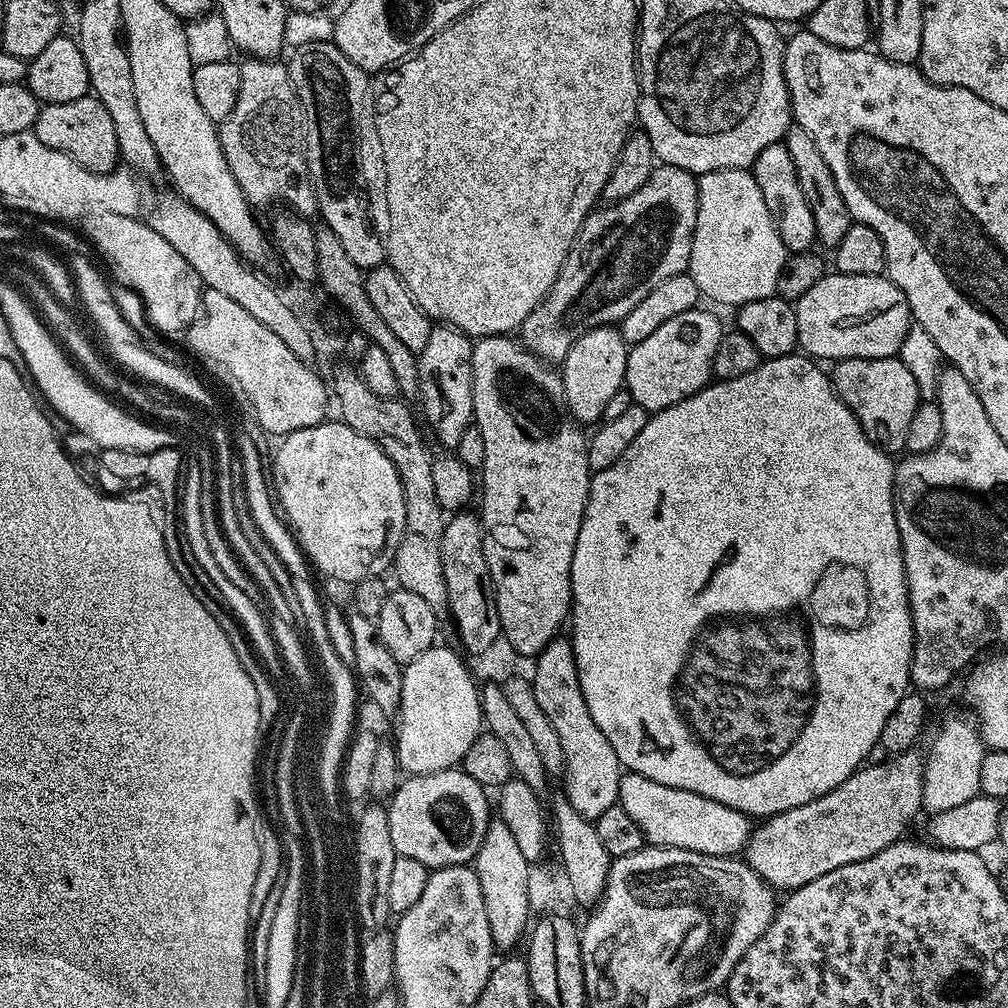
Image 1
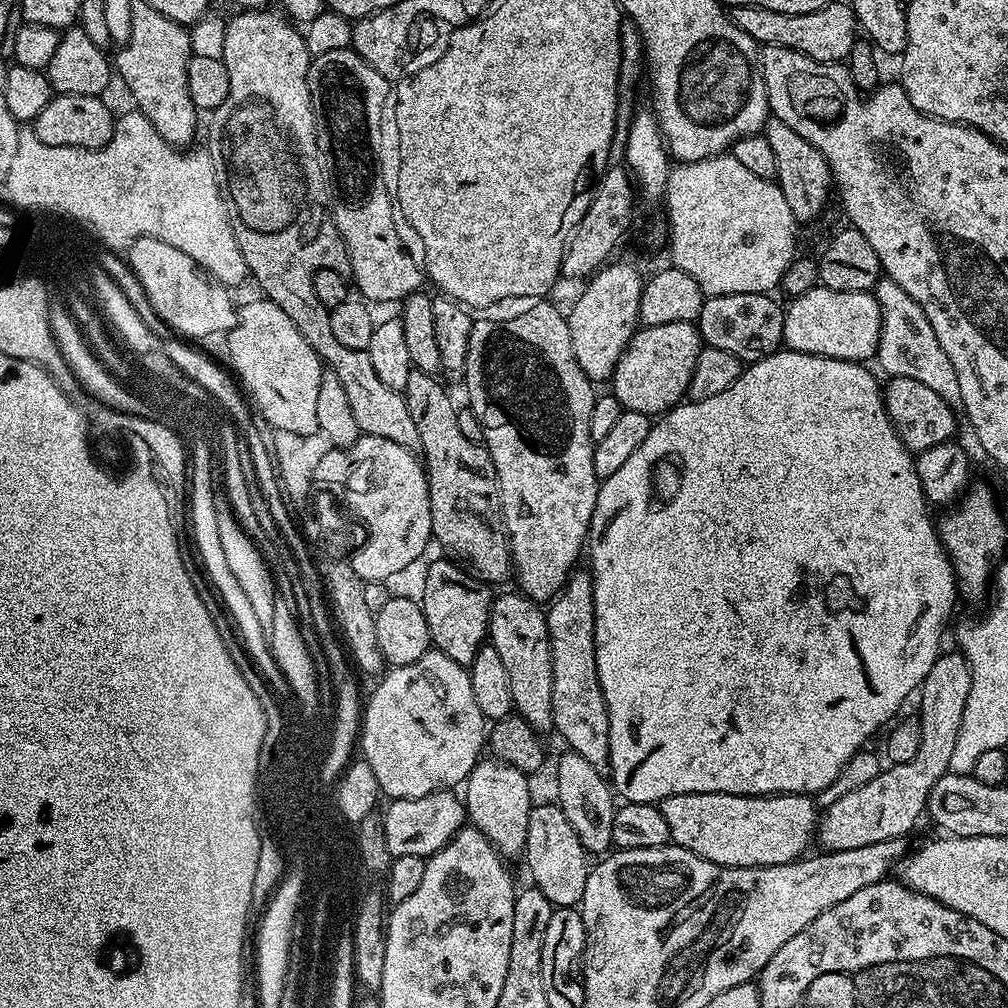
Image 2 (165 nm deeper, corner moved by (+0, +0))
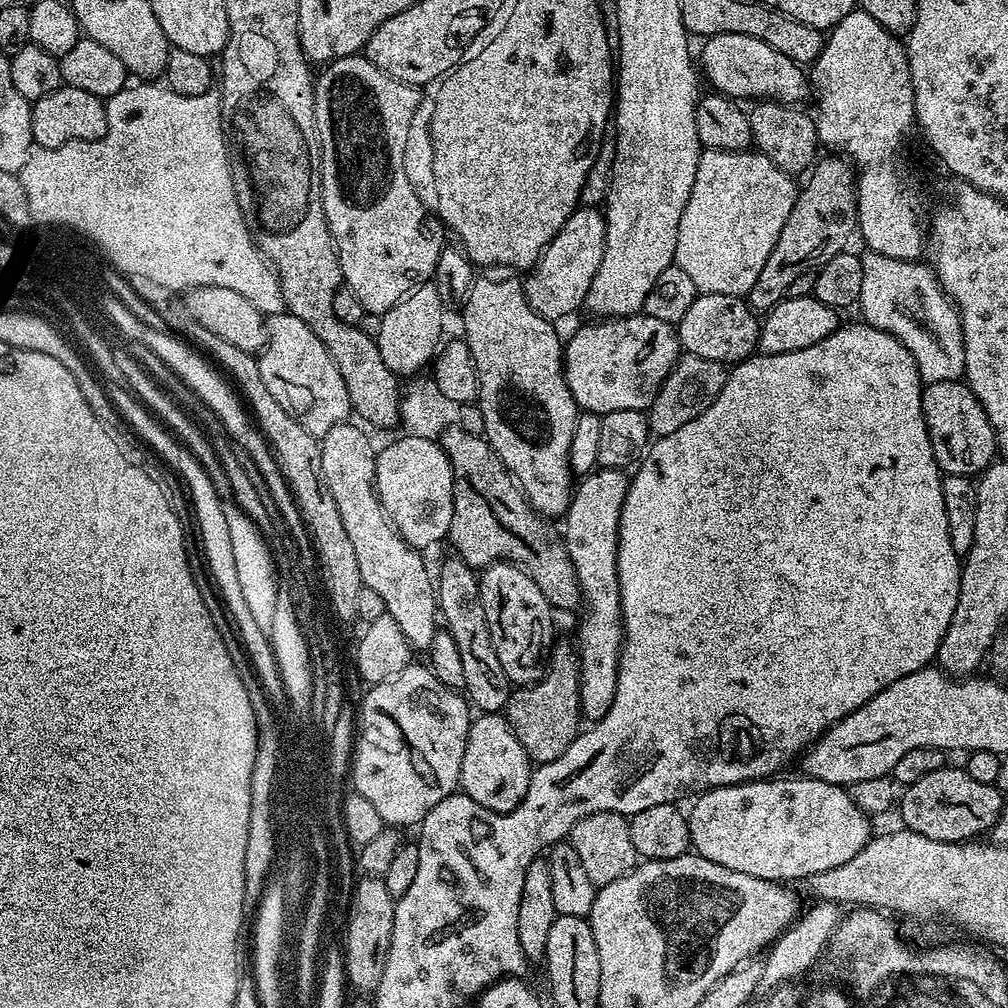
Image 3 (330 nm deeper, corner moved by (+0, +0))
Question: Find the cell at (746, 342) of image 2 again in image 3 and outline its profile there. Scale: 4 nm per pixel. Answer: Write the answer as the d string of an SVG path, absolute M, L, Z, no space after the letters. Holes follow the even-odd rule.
M705 292L697 295L690 310L686 310L686 315L680 319L680 347L689 356L710 358L719 364L732 366L741 360L747 360L757 351L760 343L760 326L761 321L757 313L745 297Z

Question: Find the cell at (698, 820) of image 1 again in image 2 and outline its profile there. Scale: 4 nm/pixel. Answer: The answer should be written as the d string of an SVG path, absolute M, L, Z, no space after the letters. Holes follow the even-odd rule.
M707 792L706 794L678 794L677 796L671 796L659 801L658 807L666 820L666 825L669 827L671 843L727 868L765 868L775 864L789 864L791 860L801 859L809 851L809 849L807 850L808 843L811 840L813 843L814 837L818 832L818 808L816 812L812 802L814 802L812 796L735 796L734 794L722 794L721 792Z

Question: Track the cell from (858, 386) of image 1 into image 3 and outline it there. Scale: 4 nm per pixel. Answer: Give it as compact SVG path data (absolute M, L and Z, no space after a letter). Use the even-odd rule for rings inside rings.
M963 379L924 384L922 410L926 418L926 430L930 434L930 446L934 450L934 458L944 476L976 478L997 459L998 449L994 426L990 426L990 418L986 418L986 410L982 410L982 402L978 402L978 398L968 389L968 385Z

